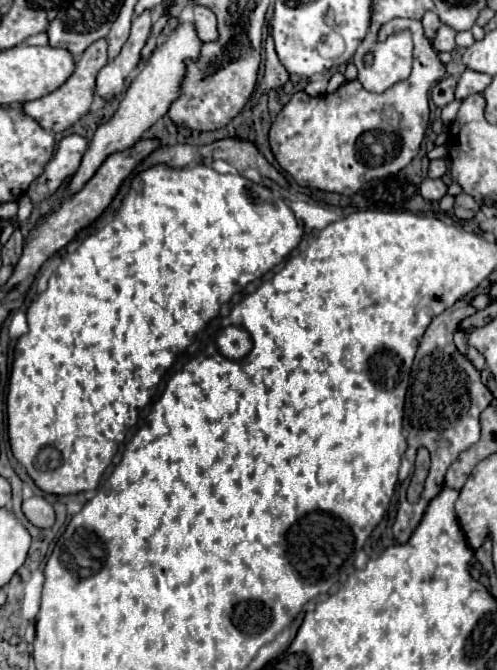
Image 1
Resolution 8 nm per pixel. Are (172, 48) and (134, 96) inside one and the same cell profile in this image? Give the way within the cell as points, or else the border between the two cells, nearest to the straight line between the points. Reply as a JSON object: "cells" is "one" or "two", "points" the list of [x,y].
{"cells":"one","points":[[156,74]]}

